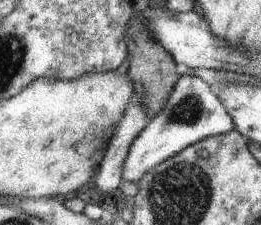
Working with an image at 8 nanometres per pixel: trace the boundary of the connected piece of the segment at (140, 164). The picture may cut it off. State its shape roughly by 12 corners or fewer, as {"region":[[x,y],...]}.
{"region":[[184,74],[132,142],[123,180],[236,124],[202,78]]}

